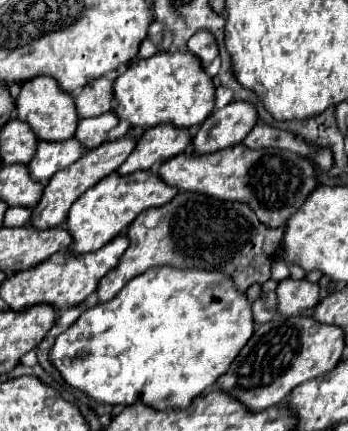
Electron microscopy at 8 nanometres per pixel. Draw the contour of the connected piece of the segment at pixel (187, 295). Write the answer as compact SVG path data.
M155 267L131 279L111 303L101 303L83 311L81 317L55 339L49 361L73 389L83 391L99 403L143 403L155 411L183 411L193 397L211 387L229 369L251 333L251 303L223 273Z

